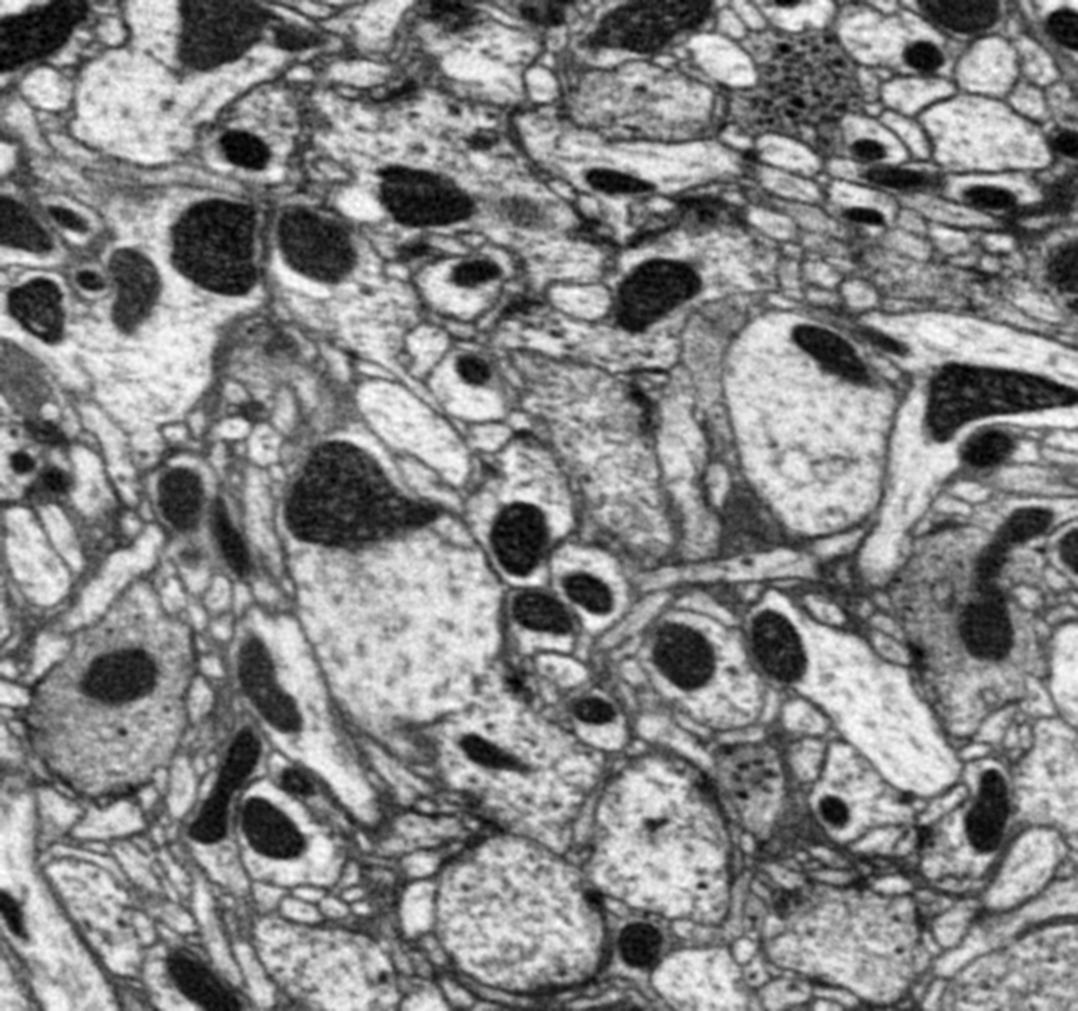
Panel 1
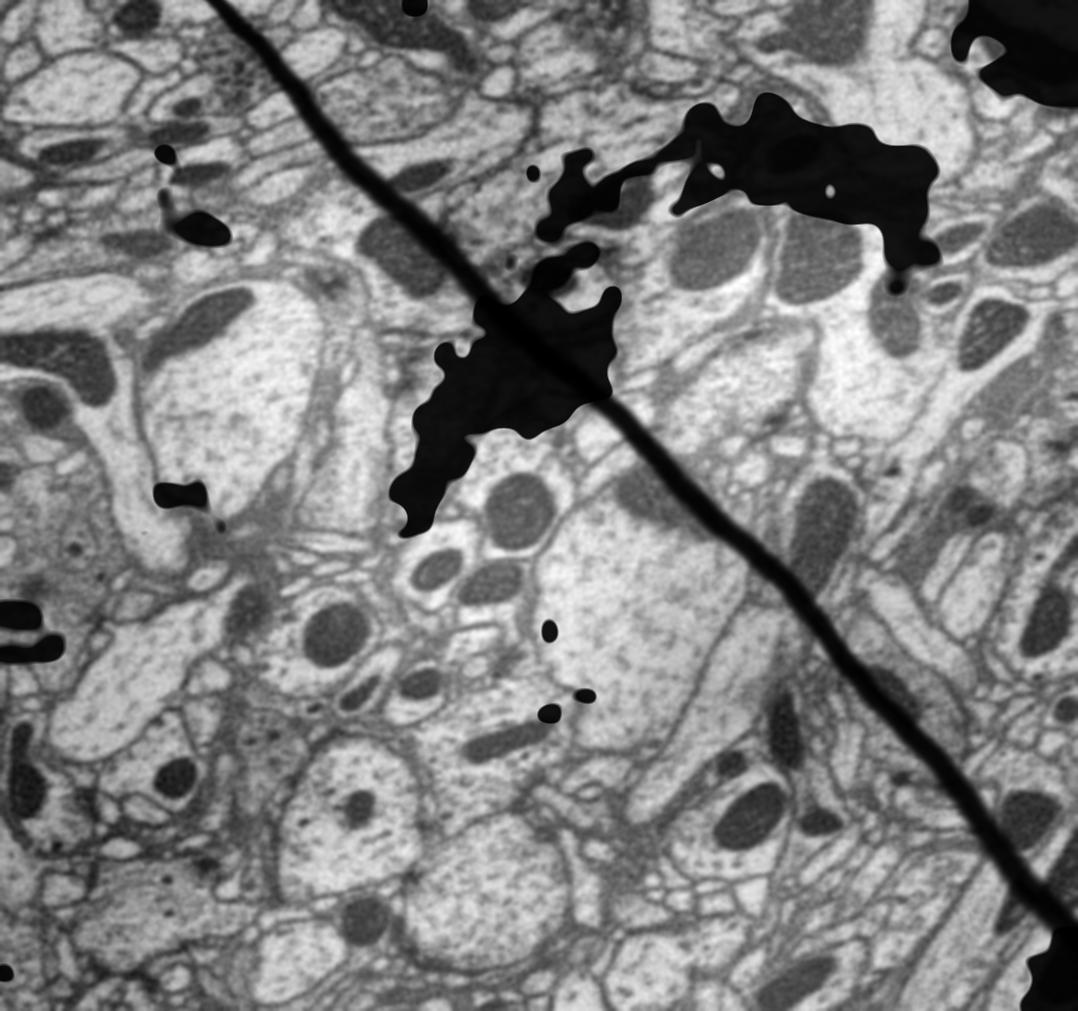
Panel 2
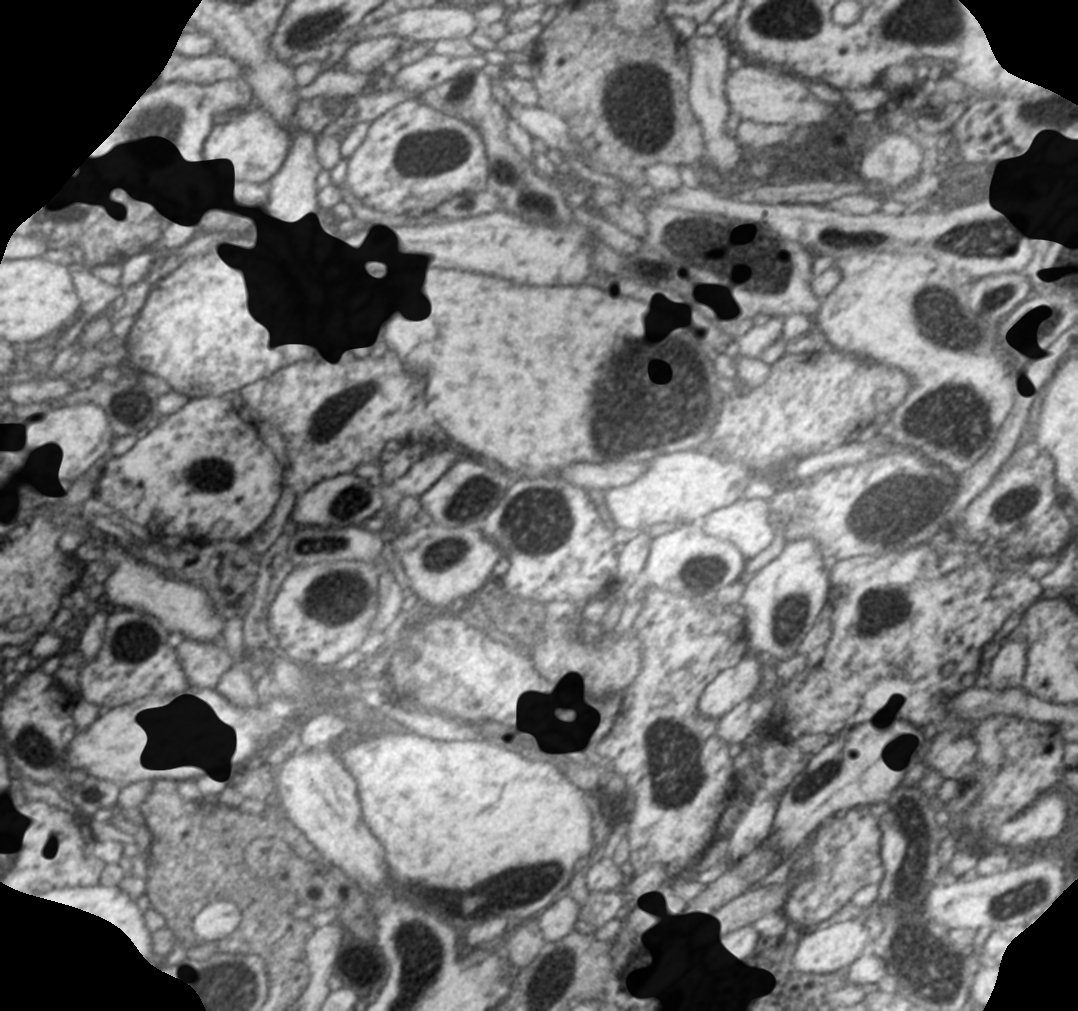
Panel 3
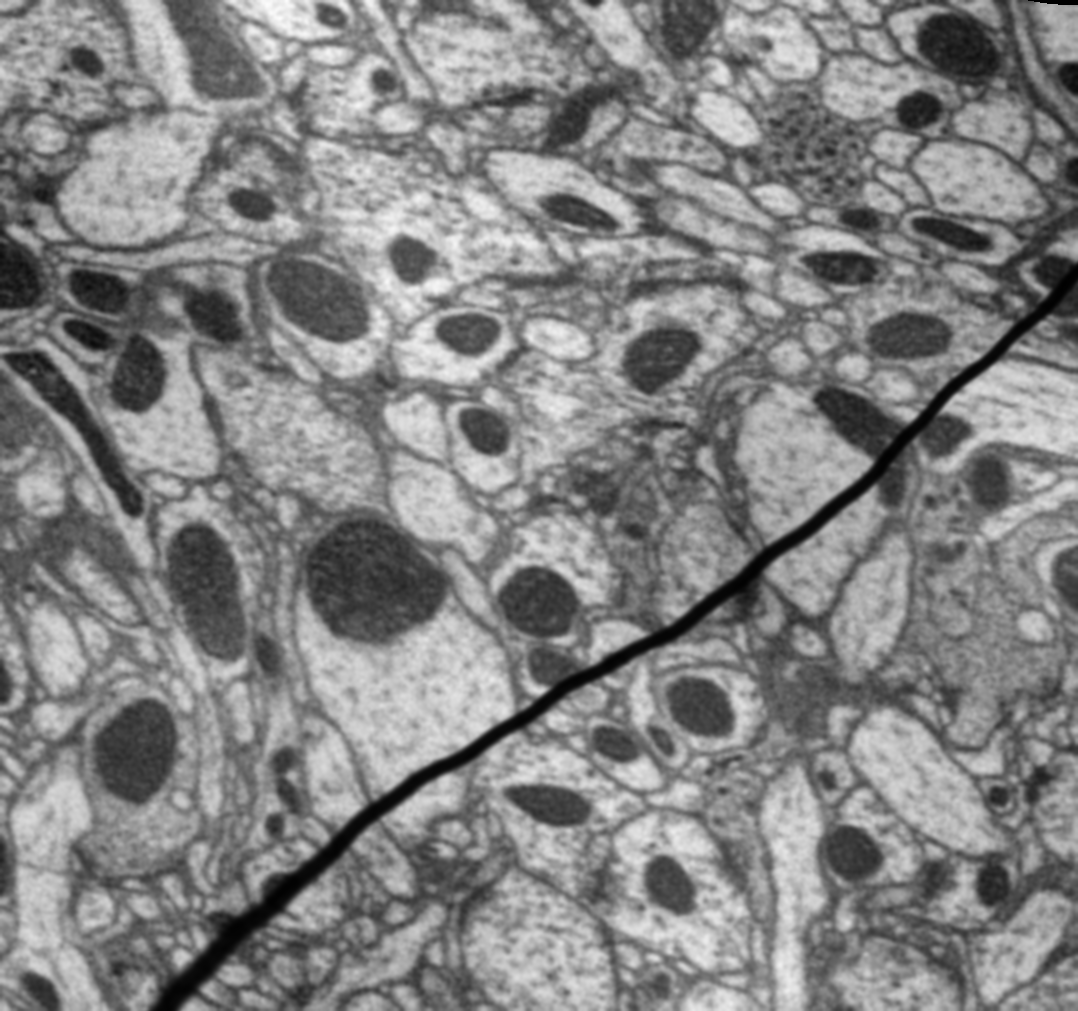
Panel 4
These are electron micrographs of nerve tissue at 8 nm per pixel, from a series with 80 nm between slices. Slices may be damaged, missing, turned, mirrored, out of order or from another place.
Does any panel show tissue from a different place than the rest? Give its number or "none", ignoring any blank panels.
none

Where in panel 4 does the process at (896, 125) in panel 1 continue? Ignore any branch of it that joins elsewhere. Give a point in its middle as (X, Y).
(915, 194)

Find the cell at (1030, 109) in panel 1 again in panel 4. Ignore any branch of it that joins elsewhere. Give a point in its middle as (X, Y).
(1042, 163)

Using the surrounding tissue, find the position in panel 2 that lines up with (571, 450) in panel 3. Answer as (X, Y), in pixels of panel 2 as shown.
(598, 526)

